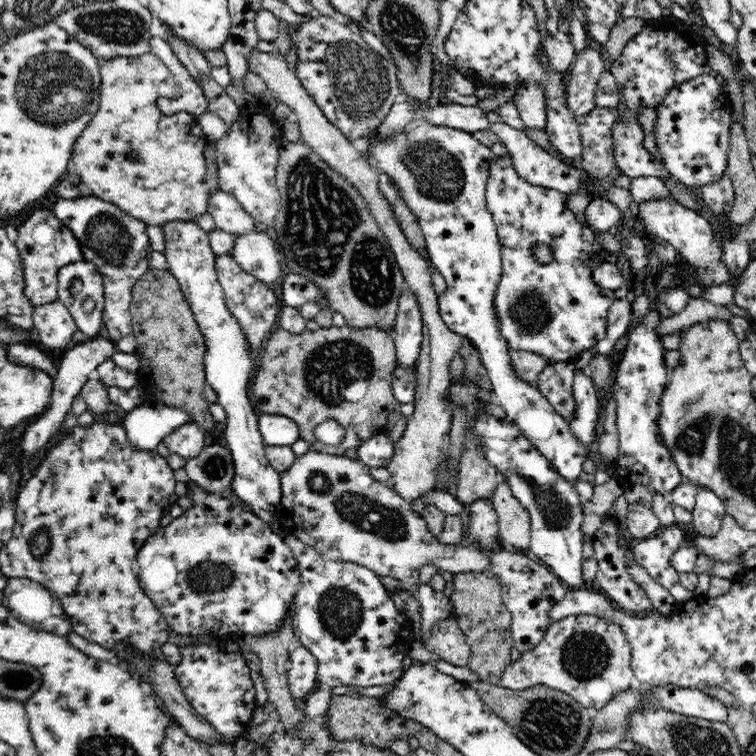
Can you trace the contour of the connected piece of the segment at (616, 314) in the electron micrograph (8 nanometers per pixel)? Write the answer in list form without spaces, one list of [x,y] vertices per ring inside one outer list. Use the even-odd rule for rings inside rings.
[[[628,299],[614,300],[612,306],[608,308],[605,336],[593,346],[591,355],[599,353],[610,356],[618,339],[629,331],[630,322],[632,322],[630,316],[632,316],[631,302]]]

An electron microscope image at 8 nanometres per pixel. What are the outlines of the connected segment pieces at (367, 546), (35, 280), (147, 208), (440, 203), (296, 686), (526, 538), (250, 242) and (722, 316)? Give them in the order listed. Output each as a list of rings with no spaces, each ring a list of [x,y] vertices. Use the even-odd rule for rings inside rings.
[[[308,451],[302,456],[298,456],[294,461],[294,464],[287,468],[285,471],[279,473],[281,479],[282,489],[282,502],[280,509],[286,512],[286,515],[292,520],[293,536],[301,540],[304,544],[310,545],[312,548],[317,549],[322,556],[329,558],[330,560],[342,560],[346,562],[352,562],[362,565],[364,568],[369,568],[372,572],[378,573],[378,576],[392,576],[400,580],[404,588],[409,588],[412,585],[418,584],[418,575],[420,568],[426,566],[426,564],[434,564],[434,566],[440,568],[441,571],[447,570],[452,572],[453,575],[462,572],[486,572],[491,571],[490,557],[486,557],[482,551],[478,551],[472,546],[464,547],[460,544],[443,544],[438,541],[430,531],[426,528],[426,520],[418,512],[412,509],[412,504],[407,500],[402,499],[396,491],[392,490],[392,487],[386,486],[384,483],[376,480],[376,478],[370,475],[370,467],[362,464],[360,459],[350,459],[345,455],[335,455],[323,453],[320,451]]]
[[[30,208],[26,216],[18,216],[16,229],[18,238],[14,240],[14,245],[18,249],[18,256],[22,257],[24,295],[34,307],[56,301],[59,270],[83,260],[81,244],[50,208]]]
[[[146,52],[146,54],[140,56],[116,56],[110,58],[110,60],[101,61],[99,71],[101,84],[98,110],[92,116],[90,122],[86,124],[84,132],[78,136],[78,140],[74,142],[74,148],[70,152],[70,160],[76,166],[75,174],[80,176],[81,182],[86,184],[96,197],[101,198],[107,203],[115,204],[126,214],[141,220],[147,225],[162,226],[162,224],[168,224],[168,222],[176,220],[195,221],[202,214],[206,214],[206,206],[208,198],[210,198],[211,188],[206,183],[207,169],[206,159],[204,159],[204,148],[206,148],[209,140],[204,131],[198,126],[194,115],[184,111],[166,115],[158,109],[158,104],[156,103],[160,96],[164,96],[164,98],[180,98],[181,87],[174,78],[174,75],[172,75],[172,71],[152,52]]]
[[[426,121],[418,125],[408,126],[402,132],[394,132],[392,136],[381,138],[377,129],[366,134],[367,156],[379,172],[388,175],[390,183],[398,189],[406,207],[418,219],[418,226],[425,236],[422,251],[425,257],[444,278],[446,290],[439,295],[438,304],[444,324],[456,334],[465,336],[478,349],[482,360],[486,379],[490,382],[497,405],[506,411],[505,420],[510,421],[532,447],[536,447],[546,459],[550,460],[558,474],[568,483],[574,483],[582,474],[582,463],[588,458],[589,450],[583,446],[572,433],[569,422],[558,415],[554,406],[540,393],[536,384],[519,380],[512,366],[510,347],[498,330],[498,315],[494,314],[494,296],[498,290],[498,282],[502,278],[502,253],[496,227],[486,208],[486,182],[489,178],[490,160],[493,153],[472,136],[472,133],[445,125],[436,125]]]
[[[302,644],[289,653],[289,667],[287,671],[288,687],[290,695],[296,699],[296,703],[304,703],[305,694],[310,693],[318,678],[318,661],[312,652]]]
[[[500,479],[491,502],[498,515],[501,544],[508,550],[527,553],[530,546],[531,520],[520,501],[512,495],[506,480]]]
[[[263,231],[235,236],[230,254],[246,272],[269,286],[276,284],[286,271],[282,268],[280,249]]]
[[[691,297],[682,312],[674,313],[669,317],[662,317],[660,324],[655,328],[656,334],[666,336],[674,332],[694,326],[697,322],[707,320],[728,321],[738,311],[733,307],[714,305],[702,297]]]

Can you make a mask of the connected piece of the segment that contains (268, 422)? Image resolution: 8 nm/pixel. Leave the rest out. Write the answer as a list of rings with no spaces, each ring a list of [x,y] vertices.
[[[268,413],[258,414],[259,431],[263,444],[270,446],[291,446],[300,439],[298,424],[294,420]]]

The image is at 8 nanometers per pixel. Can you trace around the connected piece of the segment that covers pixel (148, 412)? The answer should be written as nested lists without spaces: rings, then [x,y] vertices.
[[[148,400],[128,412],[123,426],[132,447],[154,450],[178,426],[188,422],[190,413]]]

